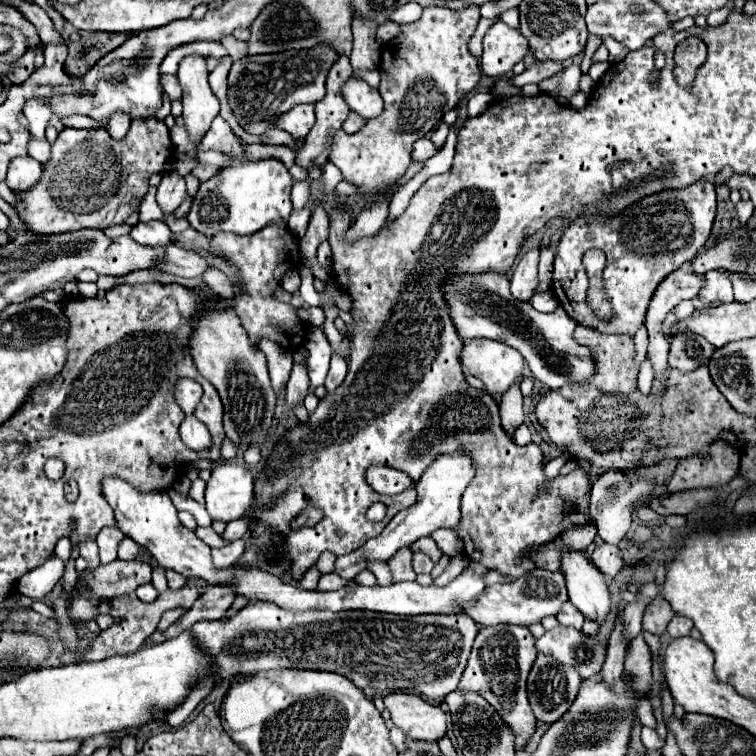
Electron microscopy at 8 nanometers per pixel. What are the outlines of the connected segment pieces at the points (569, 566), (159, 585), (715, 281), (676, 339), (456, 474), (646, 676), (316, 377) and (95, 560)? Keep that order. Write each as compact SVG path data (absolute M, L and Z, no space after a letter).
M569 548L561 552L561 572L565 576L571 604L581 610L585 618L603 622L609 614L609 590L605 576L583 552Z
M153 560L153 586L159 590L159 593L165 592L168 589L167 580L165 577L165 568L159 566L155 560Z
M717 270L707 272L705 284L701 286L701 292L699 292L699 300L705 306L717 306L717 304L723 304L723 302L733 302L731 280Z
M689 332L677 334L671 338L671 352L669 352L669 366L681 372L695 370L701 362L707 362L715 348L701 336L693 336Z
M453 452L453 454L437 456L437 460L433 460L433 464L423 472L419 482L415 484L417 494L419 494L417 502L411 508L401 510L387 524L387 528L377 538L369 540L363 548L359 548L357 552L339 556L335 562L335 572L341 578L351 580L361 570L365 570L371 560L389 560L399 548L411 546L415 540L429 536L431 532L439 528L455 528L461 518L461 496L471 480L473 480L473 460L467 452Z
M643 634L633 638L627 648L625 672L633 676L635 690L639 694L647 696L651 690L651 652L649 652L649 646L647 646Z
M309 326L309 336L305 336L305 348L309 348L309 378L313 392L317 386L325 382L327 370L329 370L329 358L331 358L331 346L323 334L321 326Z
M85 540L85 544L79 544L81 556L89 562L89 570L95 570L99 566L99 554L97 554L97 542L95 540Z

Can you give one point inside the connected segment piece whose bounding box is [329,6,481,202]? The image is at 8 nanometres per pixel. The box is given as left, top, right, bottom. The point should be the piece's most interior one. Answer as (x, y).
(429, 74)

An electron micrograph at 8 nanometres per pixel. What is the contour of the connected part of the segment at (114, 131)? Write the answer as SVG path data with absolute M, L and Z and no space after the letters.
M115 112L109 120L107 120L107 128L111 132L111 136L115 140L121 140L125 136L125 132L129 130L129 122L131 122L131 116L125 114L125 112Z

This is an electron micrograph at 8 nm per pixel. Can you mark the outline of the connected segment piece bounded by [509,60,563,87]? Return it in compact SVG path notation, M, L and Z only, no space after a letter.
M551 60L537 61L533 66L526 69L520 75L512 76L509 81L513 86L522 87L526 84L536 83L539 84L544 79L554 75L563 68L559 62Z

